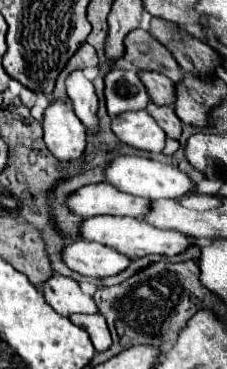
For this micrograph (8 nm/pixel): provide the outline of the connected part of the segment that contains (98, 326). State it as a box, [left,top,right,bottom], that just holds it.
[70,313,112,351]

